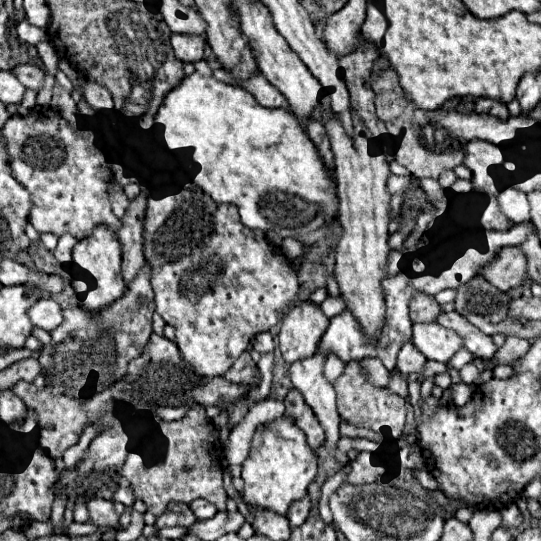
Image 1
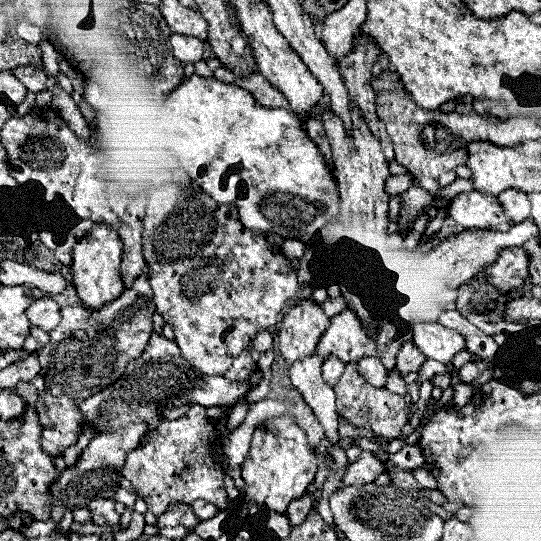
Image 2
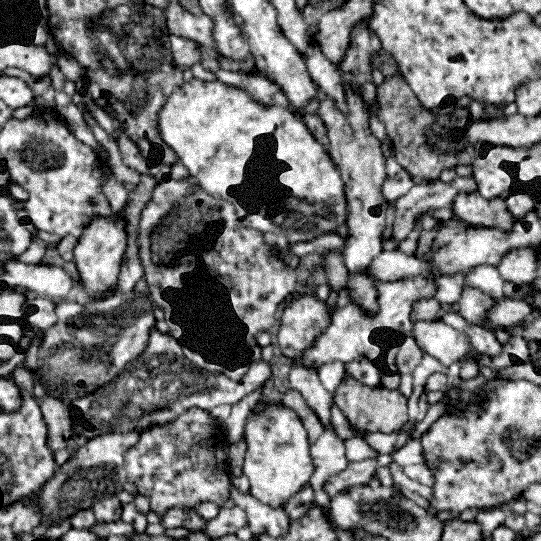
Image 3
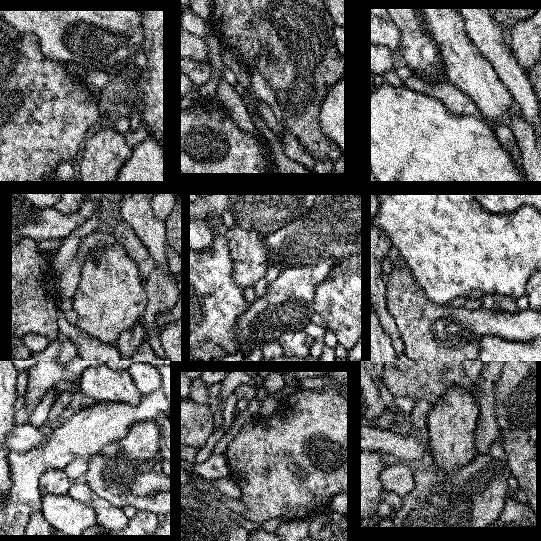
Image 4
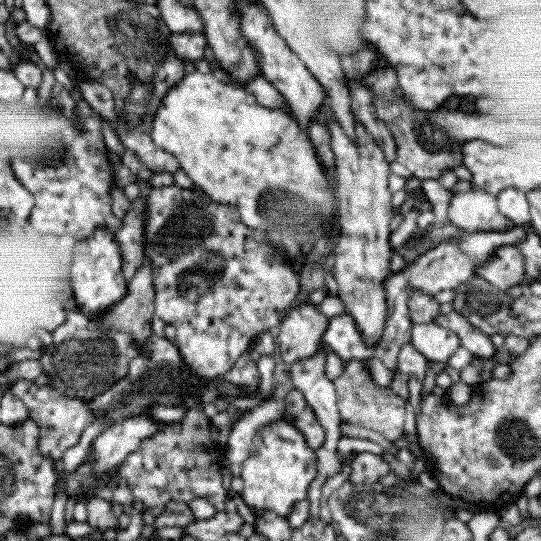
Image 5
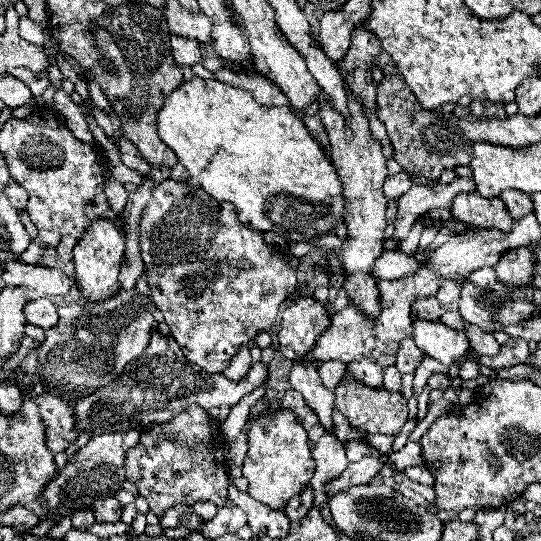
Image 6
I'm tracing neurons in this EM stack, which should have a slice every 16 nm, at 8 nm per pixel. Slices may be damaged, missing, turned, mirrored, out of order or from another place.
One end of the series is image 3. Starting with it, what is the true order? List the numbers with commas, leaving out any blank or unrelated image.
3, 6, 4, 2, 1, 5

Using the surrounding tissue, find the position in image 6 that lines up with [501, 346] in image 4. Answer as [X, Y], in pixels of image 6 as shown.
[491, 152]

